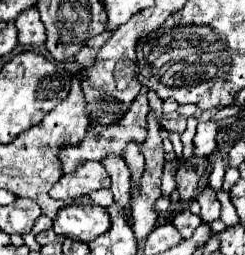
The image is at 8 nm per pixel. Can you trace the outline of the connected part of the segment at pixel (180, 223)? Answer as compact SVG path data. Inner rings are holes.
M183 210L183 212L179 212L179 214L173 218L173 226L181 232L183 238L191 238L199 224L201 224L201 218L195 216L195 214L191 214L189 210Z

